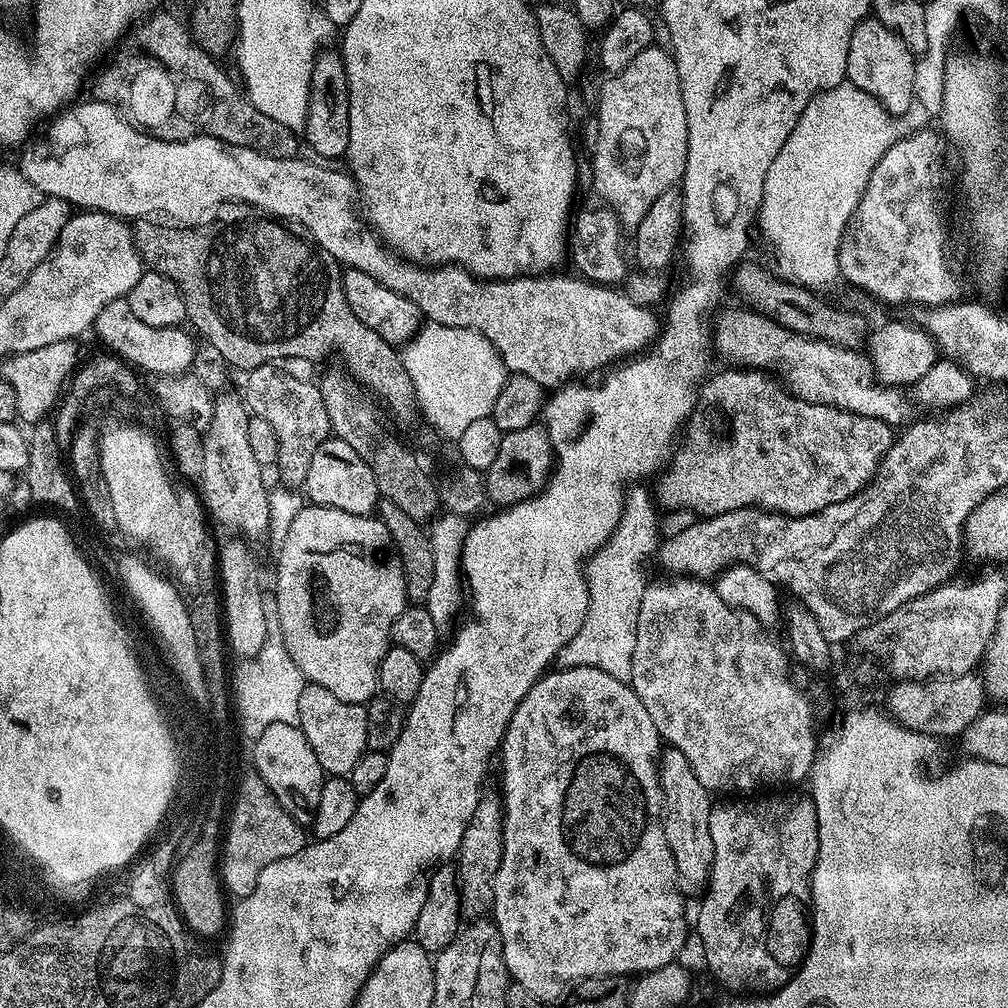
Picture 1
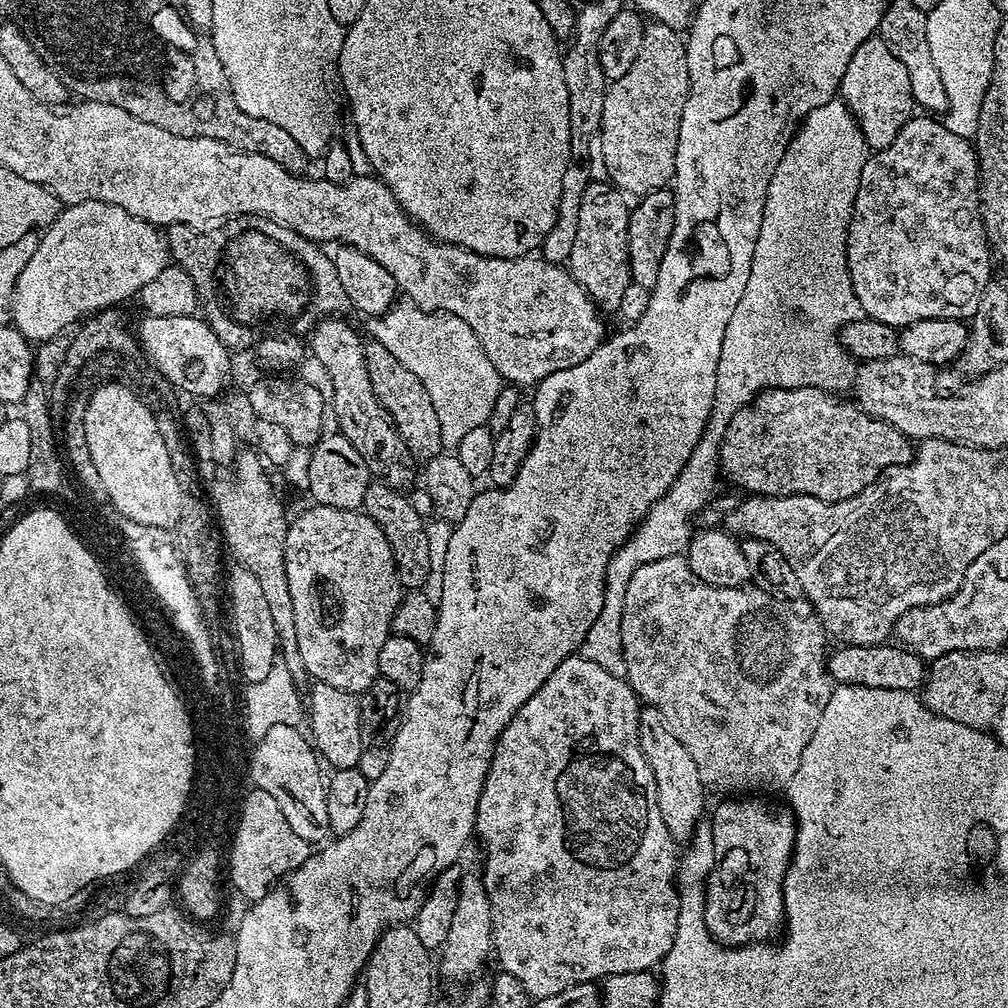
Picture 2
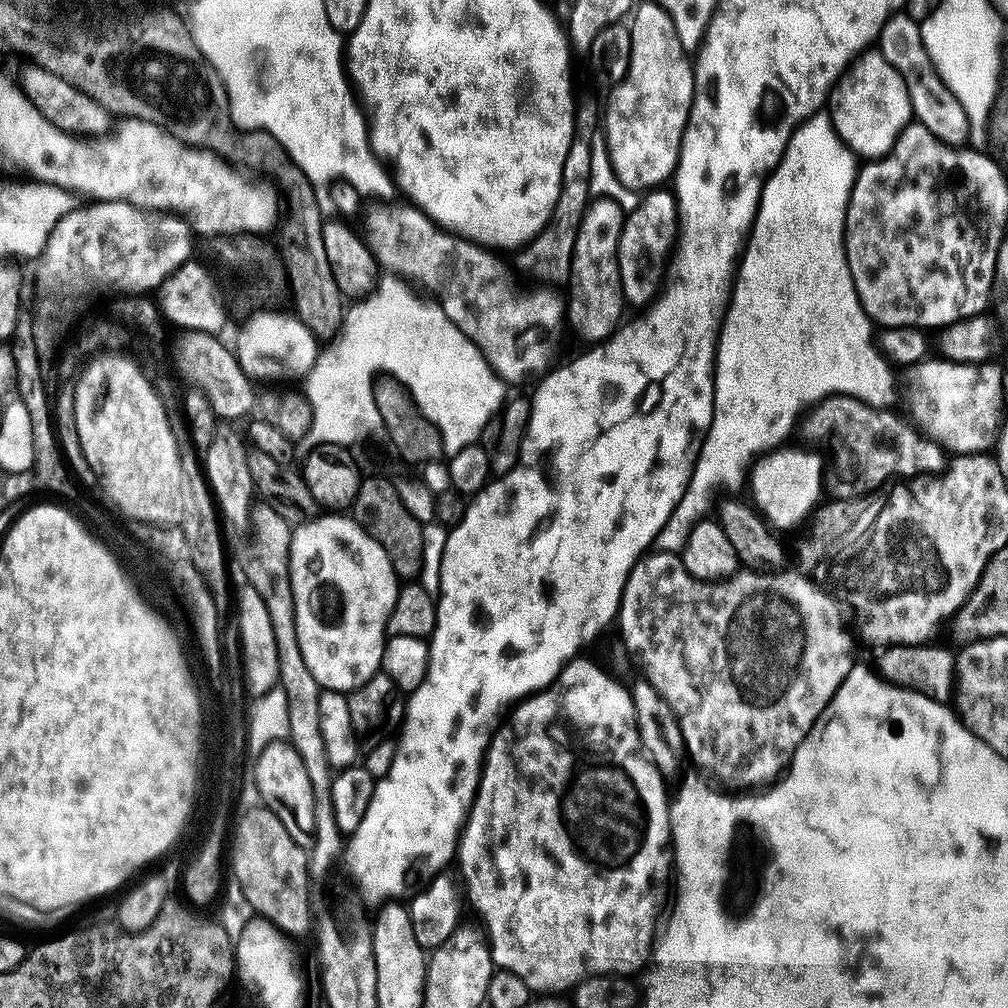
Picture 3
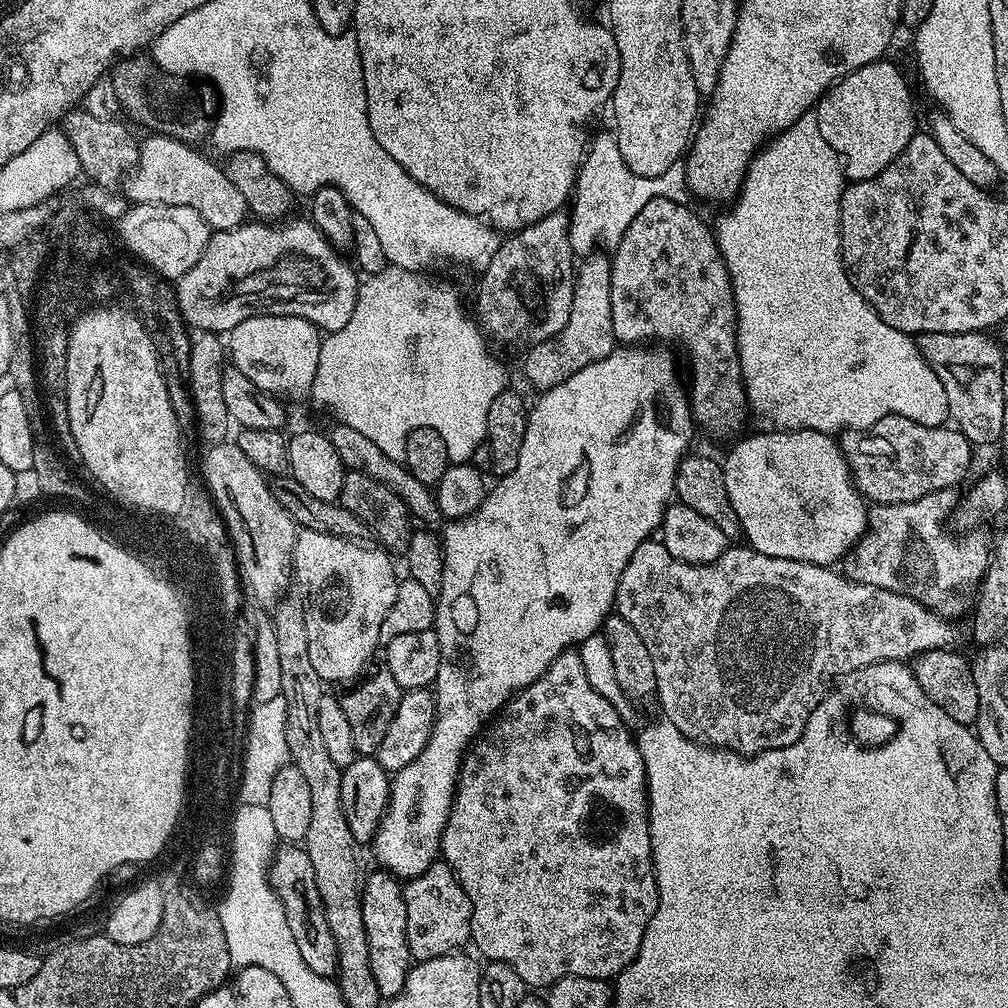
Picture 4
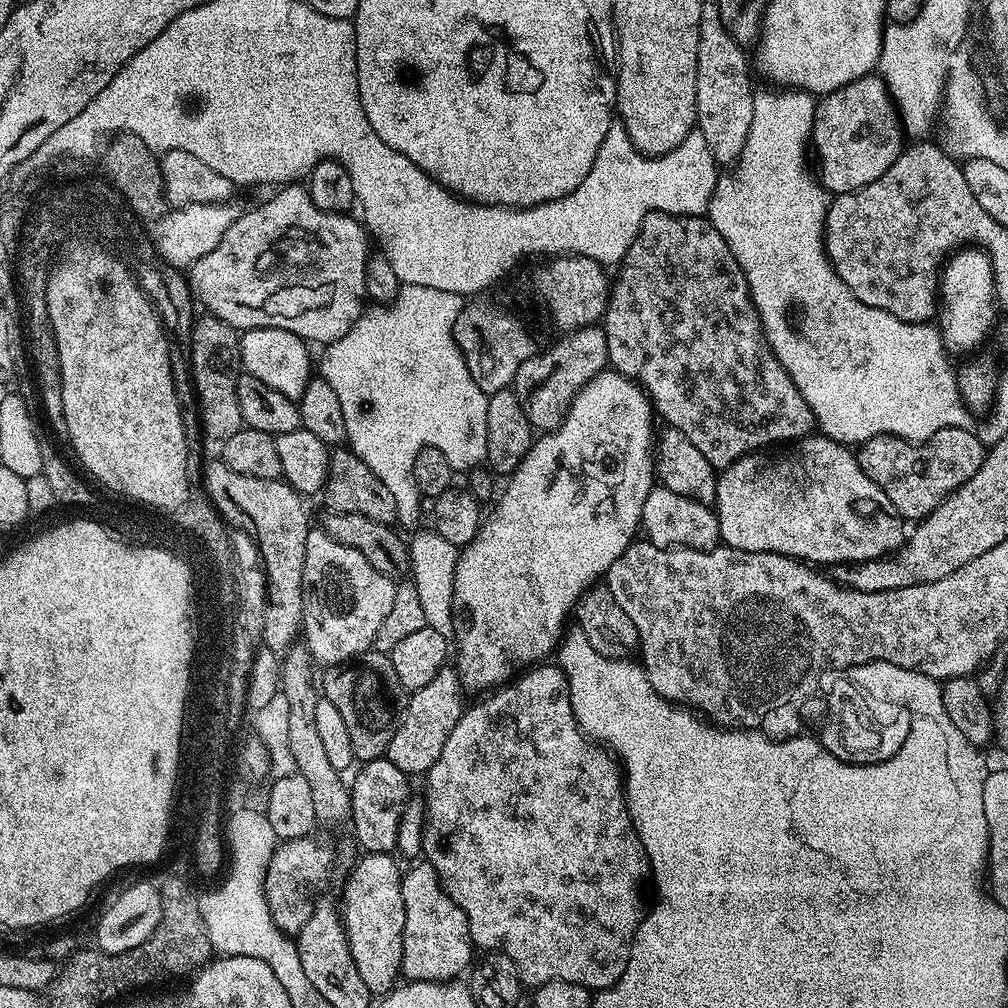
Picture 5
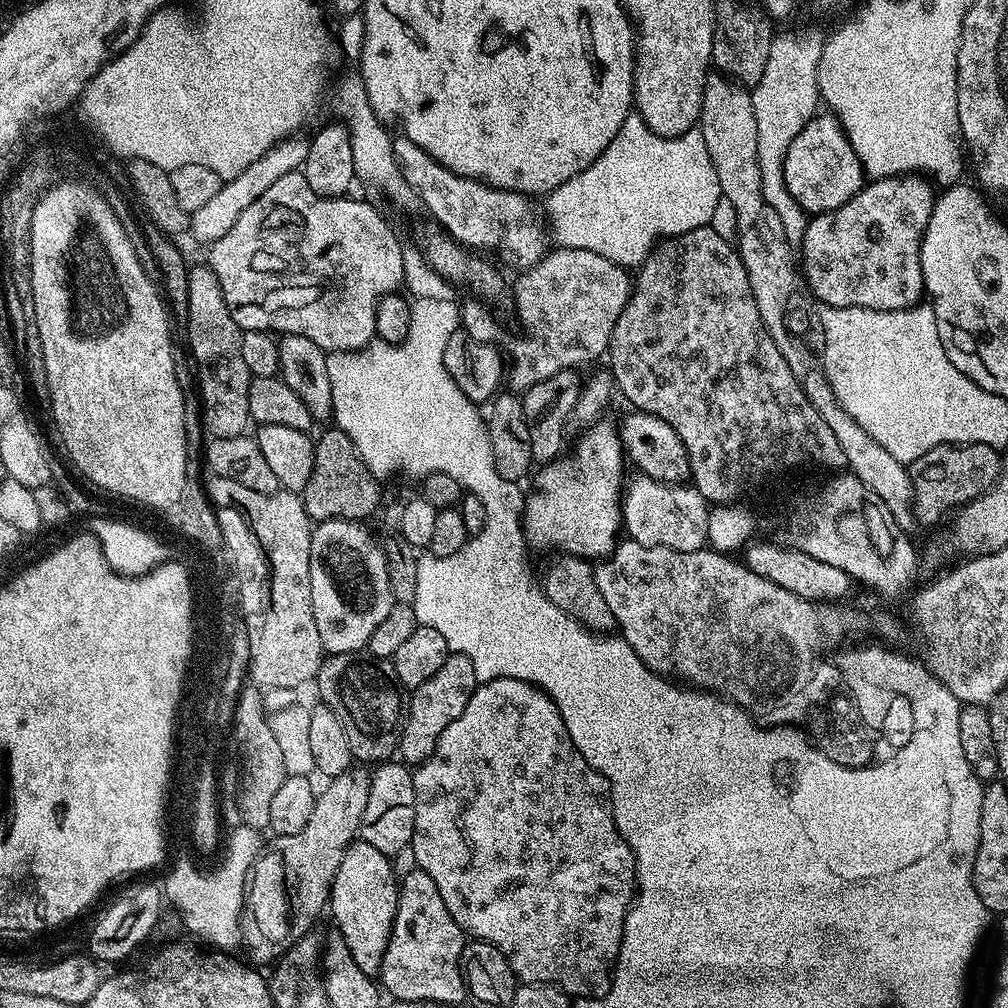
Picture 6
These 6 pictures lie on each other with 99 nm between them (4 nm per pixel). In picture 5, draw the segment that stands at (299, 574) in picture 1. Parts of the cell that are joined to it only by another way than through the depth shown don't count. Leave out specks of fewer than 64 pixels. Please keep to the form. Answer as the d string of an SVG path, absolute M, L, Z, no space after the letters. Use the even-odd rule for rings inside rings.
M323 530L306 534L306 562L302 566L304 622L302 640L320 666L345 664L369 651L394 602L397 581L382 574L350 546L334 542Z

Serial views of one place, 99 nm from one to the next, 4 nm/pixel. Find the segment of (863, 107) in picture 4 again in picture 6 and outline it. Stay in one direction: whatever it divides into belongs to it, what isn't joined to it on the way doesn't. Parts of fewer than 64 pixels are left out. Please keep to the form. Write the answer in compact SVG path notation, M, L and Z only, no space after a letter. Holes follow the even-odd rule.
M816 114L788 147L784 159L784 185L805 214L829 212L854 198L866 183L864 167L852 148L849 133L831 114Z

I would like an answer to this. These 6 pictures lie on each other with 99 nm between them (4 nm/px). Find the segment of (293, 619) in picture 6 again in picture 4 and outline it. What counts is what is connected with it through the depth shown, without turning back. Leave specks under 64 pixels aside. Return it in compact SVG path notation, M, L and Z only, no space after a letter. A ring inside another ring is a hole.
M234 442L214 444L207 449L204 456L203 483L221 513L233 508L240 515L244 528L248 531L248 544L252 547L252 556L256 559L253 568L243 569L242 584L252 591L254 599L264 610L271 609L280 603L290 588L290 569L292 567L292 551L296 545L298 525L290 514L282 508L282 502L274 498L269 477L242 454L242 450Z

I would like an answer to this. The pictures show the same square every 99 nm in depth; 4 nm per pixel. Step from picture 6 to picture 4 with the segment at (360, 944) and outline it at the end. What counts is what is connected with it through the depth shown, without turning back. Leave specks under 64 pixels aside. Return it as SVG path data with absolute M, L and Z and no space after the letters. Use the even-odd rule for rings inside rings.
M369 871L362 894L362 922L366 926L370 948L370 970L378 982L381 997L397 996L404 988L412 955L406 942L406 902L401 881L391 872Z

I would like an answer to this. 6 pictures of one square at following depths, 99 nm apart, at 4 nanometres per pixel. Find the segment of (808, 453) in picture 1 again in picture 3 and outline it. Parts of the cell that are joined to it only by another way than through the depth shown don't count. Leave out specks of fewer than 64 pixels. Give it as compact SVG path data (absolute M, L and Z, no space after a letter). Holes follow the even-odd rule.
M828 396L807 413L803 424L809 438L820 440L836 428L840 435L840 448L844 451L837 454L837 462L864 472L861 476L847 476L844 472L837 476L829 475L826 488L829 493L833 492L831 495L835 499L855 500L857 496L867 496L869 492L883 489L886 482L893 478L916 478L921 474L932 474L945 463L944 448L935 440L927 438L916 424L903 418L895 416L892 410L871 408L853 396Z

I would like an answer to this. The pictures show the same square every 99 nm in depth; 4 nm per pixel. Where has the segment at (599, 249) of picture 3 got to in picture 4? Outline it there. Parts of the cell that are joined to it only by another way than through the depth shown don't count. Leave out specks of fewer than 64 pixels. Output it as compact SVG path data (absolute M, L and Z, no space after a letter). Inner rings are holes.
M592 252L585 255L581 260L582 264L577 265L572 290L570 316L566 326L554 337L544 340L542 343L531 345L527 349L527 356L524 362L524 372L527 378L537 387L538 390L552 388L560 381L564 381L572 373L576 373L582 366L589 365L592 361L598 361L611 353L616 346L616 339L613 334L613 319L610 318L610 274L612 273L611 259L605 254Z

